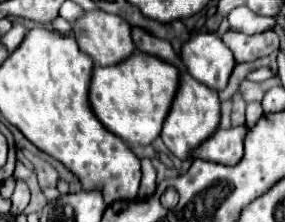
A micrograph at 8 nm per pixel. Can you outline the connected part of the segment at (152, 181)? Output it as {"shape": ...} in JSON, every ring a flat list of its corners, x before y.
{"shape":[[142,158,142,188,138,194,138,200,148,198,156,188,156,170,150,162,150,158]]}

